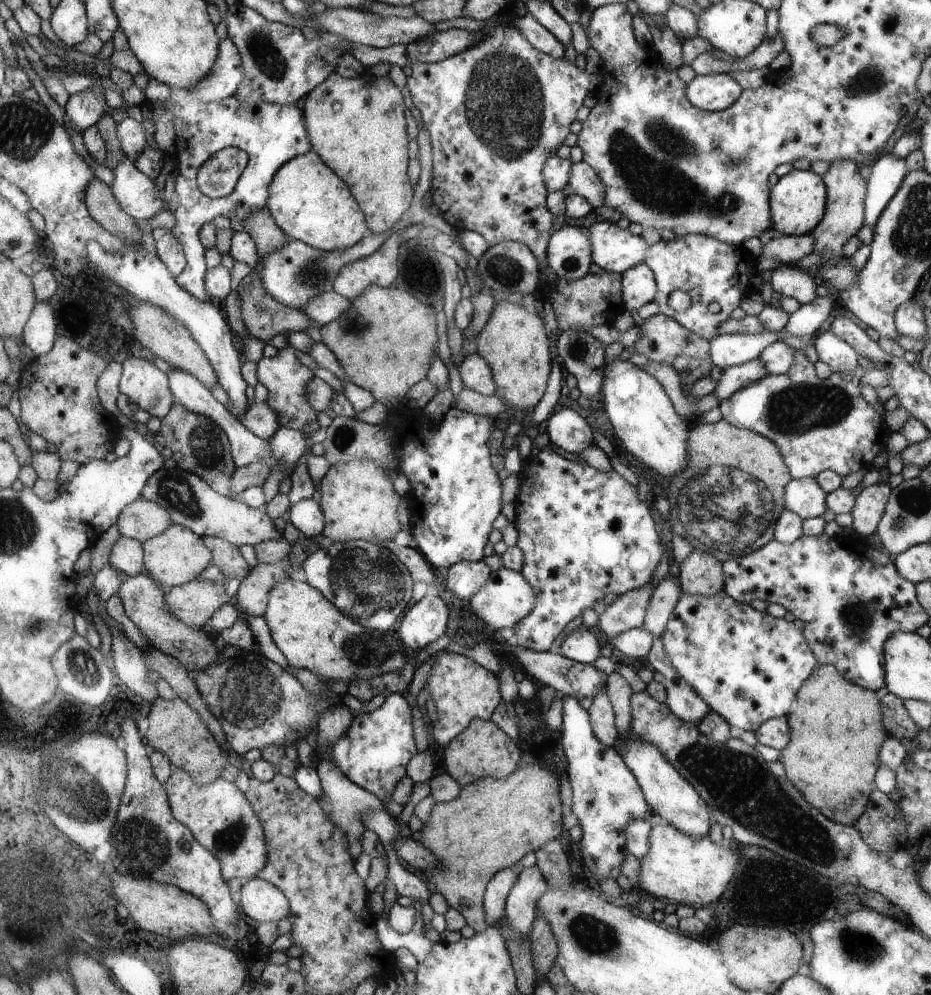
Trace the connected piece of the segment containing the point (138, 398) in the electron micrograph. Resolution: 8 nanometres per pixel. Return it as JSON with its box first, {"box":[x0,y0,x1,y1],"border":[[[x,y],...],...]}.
{"box":[119,357,174,419],"border":[[[129,357],[122,363],[119,392],[134,402],[134,409],[142,408],[160,419],[166,417],[174,405],[168,376],[146,359]]]}

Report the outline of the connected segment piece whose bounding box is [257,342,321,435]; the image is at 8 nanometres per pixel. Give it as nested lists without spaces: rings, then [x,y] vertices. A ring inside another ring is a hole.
[[[289,342],[287,346],[278,350],[274,357],[262,357],[257,363],[257,379],[268,389],[267,404],[276,413],[280,426],[289,429],[298,429],[305,434],[312,435],[321,426],[318,424],[318,414],[309,402],[307,396],[308,385],[314,381],[314,374],[300,364],[300,358]]]

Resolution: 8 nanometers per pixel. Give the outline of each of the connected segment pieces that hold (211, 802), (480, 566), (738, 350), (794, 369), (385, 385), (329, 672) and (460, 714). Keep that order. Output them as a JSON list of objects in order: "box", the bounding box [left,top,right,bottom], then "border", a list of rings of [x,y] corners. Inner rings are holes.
[{"box":[163,768,266,878],"border":[[[174,768],[163,785],[171,799],[171,810],[188,830],[223,863],[223,874],[232,878],[256,878],[266,866],[266,842],[262,824],[251,802],[233,782],[218,778],[212,784],[197,783],[187,771]]]},{"box":[444,559,492,600],"border":[[[484,559],[478,562],[464,561],[449,566],[444,573],[444,580],[447,590],[454,596],[469,600],[470,596],[474,596],[484,588],[490,574],[492,570]]]},{"box":[711,332,782,368],"border":[[[782,332],[764,334],[724,334],[711,340],[711,358],[720,368],[738,366],[754,360],[767,346],[780,341]]]},{"box":[718,351,890,478],"border":[[[794,351],[794,364],[786,374],[768,375],[762,380],[754,381],[728,401],[719,402],[718,408],[723,419],[746,430],[755,431],[756,434],[770,438],[783,452],[783,458],[791,470],[793,478],[815,478],[824,470],[836,471],[836,474],[846,478],[852,473],[872,467],[874,456],[887,452],[886,444],[890,435],[887,424],[882,424],[878,412],[866,404],[860,394],[860,379],[865,368],[860,366],[856,372],[842,374],[832,373],[827,379],[820,379],[814,370],[814,364],[804,356],[804,352]]]},{"box":[321,286,438,409],"border":[[[368,286],[356,299],[346,314],[321,328],[323,343],[338,358],[350,382],[368,390],[375,400],[389,409],[398,402],[417,382],[427,378],[436,356],[438,356],[438,335],[436,312],[433,307],[421,303],[415,295],[394,287]]]},{"box":[263,578,376,681],"border":[[[286,578],[268,592],[268,606],[263,614],[272,642],[284,654],[291,668],[309,670],[330,681],[360,678],[360,664],[372,662],[376,656],[376,634],[368,626],[356,622],[335,606],[311,583]]]},{"box":[425,652,502,748],"border":[[[442,652],[436,656],[425,687],[428,688],[429,699],[436,704],[438,714],[438,720],[431,726],[432,735],[444,748],[462,734],[475,719],[490,721],[492,712],[502,702],[494,673],[488,672],[474,660],[458,653]]]}]

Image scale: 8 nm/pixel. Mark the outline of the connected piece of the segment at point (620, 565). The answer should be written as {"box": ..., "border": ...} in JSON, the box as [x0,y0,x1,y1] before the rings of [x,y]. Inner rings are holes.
{"box":[513,443,664,651],"border":[[[550,443],[540,449],[539,454],[536,457],[528,456],[527,461],[523,461],[521,471],[517,474],[519,477],[519,492],[513,502],[515,518],[513,523],[518,532],[518,548],[522,550],[524,556],[524,568],[520,572],[524,575],[524,578],[531,583],[532,590],[536,592],[536,606],[526,618],[522,618],[519,624],[513,626],[515,637],[513,643],[525,649],[532,649],[535,651],[548,651],[554,643],[562,630],[568,625],[571,620],[574,620],[576,616],[580,616],[587,608],[593,607],[598,600],[602,600],[608,592],[612,594],[618,594],[618,596],[627,593],[630,590],[640,588],[644,584],[650,582],[650,576],[654,574],[654,568],[660,564],[662,556],[664,556],[664,544],[660,542],[660,534],[656,530],[656,524],[654,524],[654,518],[652,518],[652,510],[648,504],[644,504],[640,498],[638,498],[638,488],[632,486],[630,482],[627,482],[616,471],[600,472],[600,470],[594,467],[586,466],[586,464],[578,464],[578,462],[572,462],[562,457],[556,452],[556,450],[550,446]]]}

